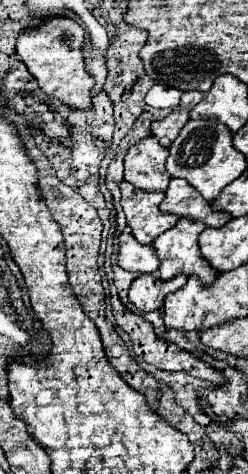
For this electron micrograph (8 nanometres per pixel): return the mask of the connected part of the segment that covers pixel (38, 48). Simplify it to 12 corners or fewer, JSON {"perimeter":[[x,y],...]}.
{"perimeter":[[48,16],[24,28],[16,54],[38,86],[90,108],[86,32]]}

